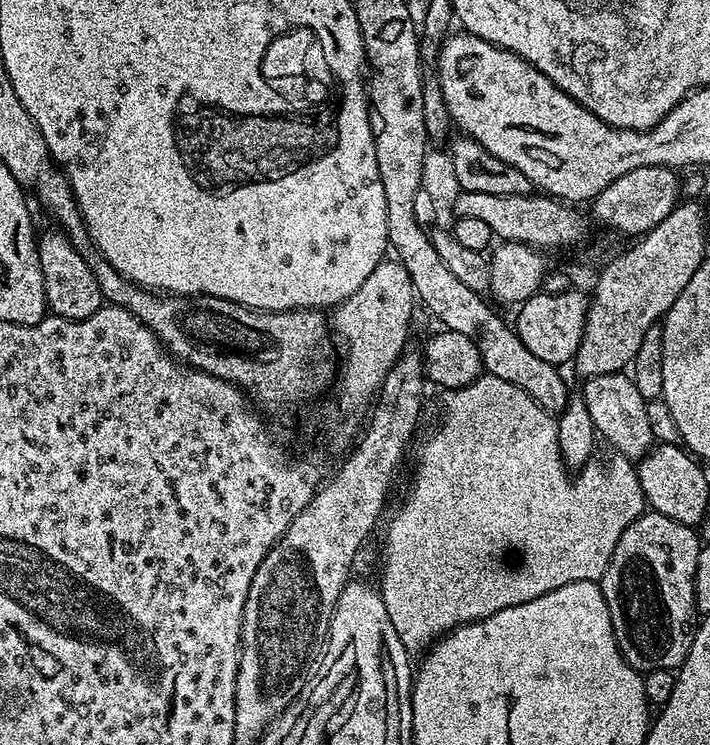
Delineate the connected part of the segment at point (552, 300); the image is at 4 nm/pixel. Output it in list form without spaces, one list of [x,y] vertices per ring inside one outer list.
[[[575,290],[566,292],[539,291],[519,305],[520,312],[514,320],[514,327],[518,338],[522,338],[522,346],[542,358],[542,362],[550,362],[557,366],[564,366],[573,359],[582,342],[584,320],[587,317],[589,301],[586,296]]]

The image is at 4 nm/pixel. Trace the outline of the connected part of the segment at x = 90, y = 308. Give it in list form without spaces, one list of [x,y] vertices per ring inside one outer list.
[[[40,232],[36,249],[40,255],[42,278],[44,279],[44,302],[47,311],[53,316],[61,316],[67,320],[85,320],[90,318],[99,308],[105,307],[106,301],[98,286],[96,269],[83,256],[81,249],[73,244],[68,233]]]

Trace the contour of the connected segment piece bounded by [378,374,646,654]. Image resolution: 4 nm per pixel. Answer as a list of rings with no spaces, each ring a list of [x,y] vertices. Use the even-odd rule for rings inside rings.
[[[482,374],[466,386],[451,389],[445,396],[448,397],[444,400],[444,417],[436,433],[421,446],[416,456],[416,469],[412,472],[412,485],[400,509],[389,518],[388,529],[384,532],[384,565],[380,568],[378,591],[386,606],[386,614],[390,614],[390,622],[394,622],[394,630],[398,630],[398,638],[402,638],[402,646],[410,654],[423,653],[432,647],[437,638],[459,628],[461,624],[485,620],[490,614],[498,614],[498,610],[506,610],[510,606],[530,602],[550,590],[558,590],[558,586],[583,580],[603,581],[604,571],[614,554],[614,546],[618,546],[618,538],[622,538],[622,530],[626,530],[630,522],[643,516],[646,511],[637,465],[625,456],[613,455],[613,460],[605,464],[589,462],[583,467],[582,474],[573,475],[576,477],[571,480],[568,477],[569,469],[565,467],[559,452],[557,421],[553,413],[534,403],[522,390],[518,390],[518,386],[502,382],[502,378]]]

